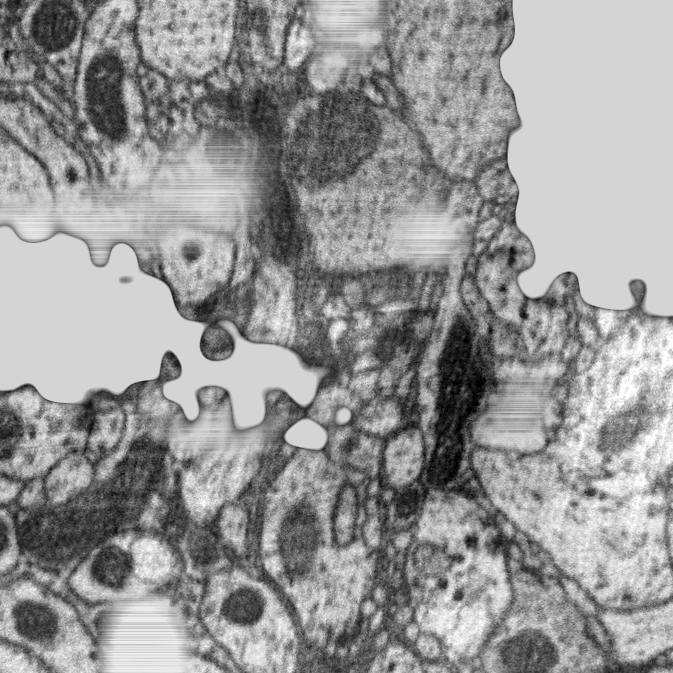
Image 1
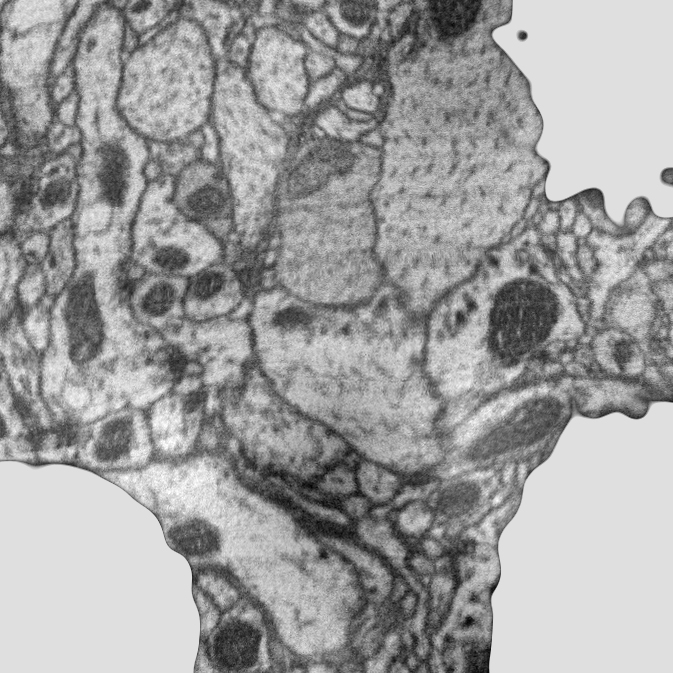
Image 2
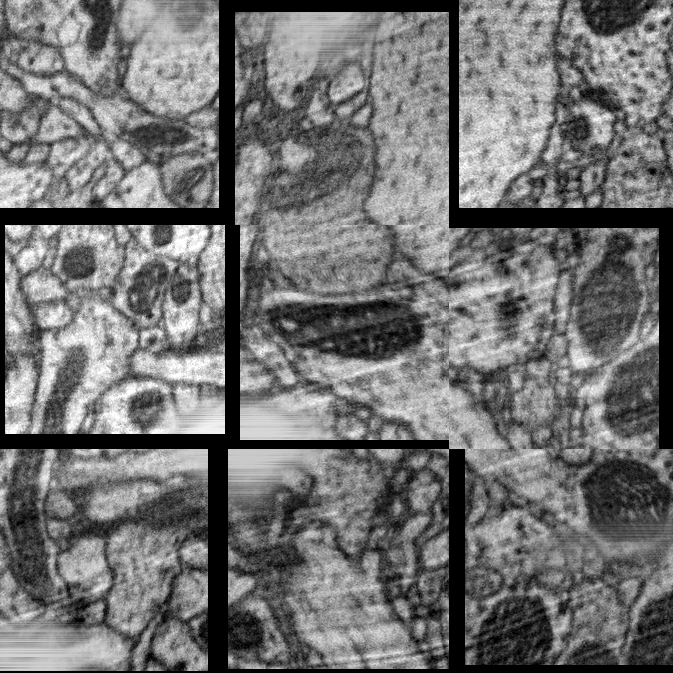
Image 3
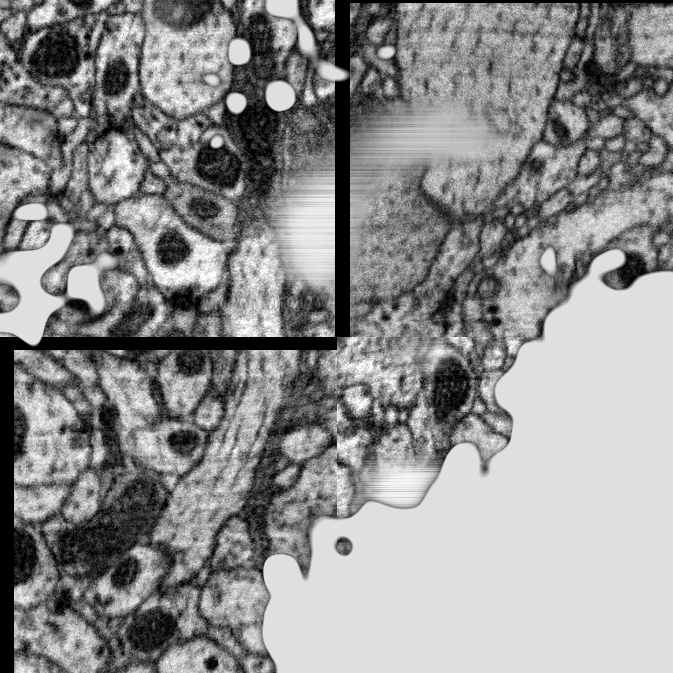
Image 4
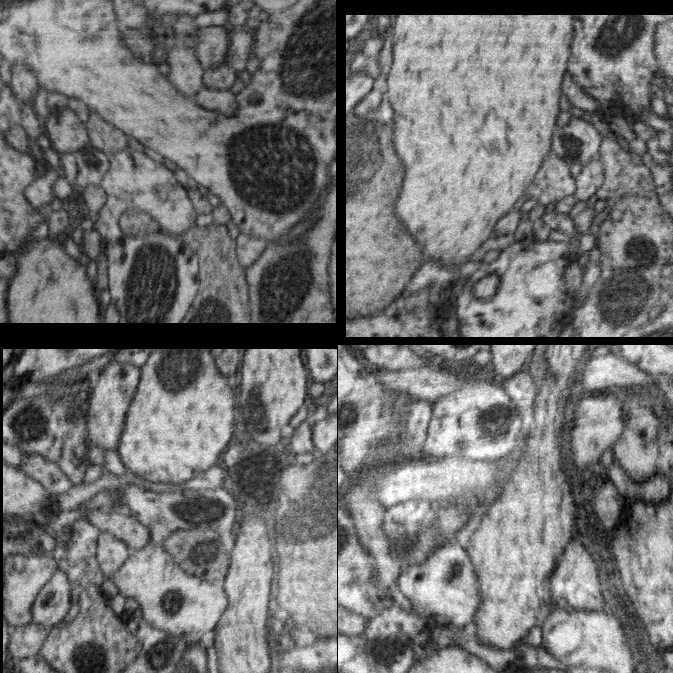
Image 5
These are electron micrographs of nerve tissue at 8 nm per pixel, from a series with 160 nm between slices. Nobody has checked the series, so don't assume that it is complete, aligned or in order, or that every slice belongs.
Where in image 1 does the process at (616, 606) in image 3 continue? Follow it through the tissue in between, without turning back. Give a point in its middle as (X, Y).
(542, 646)

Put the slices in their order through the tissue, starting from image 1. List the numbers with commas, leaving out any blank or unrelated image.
1, 4, 5, 3, 2

